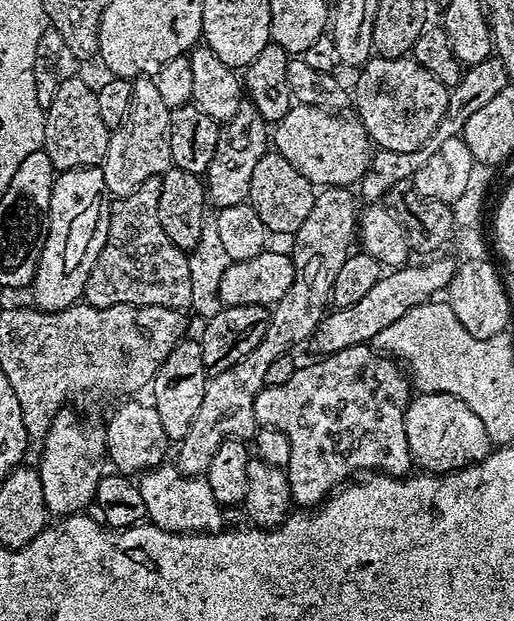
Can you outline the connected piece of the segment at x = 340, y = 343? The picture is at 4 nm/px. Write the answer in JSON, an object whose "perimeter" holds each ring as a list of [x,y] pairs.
{"perimeter":[[[435,259],[424,261],[421,267],[405,265],[389,270],[381,274],[379,281],[370,288],[370,293],[366,293],[366,297],[362,297],[362,301],[354,301],[354,305],[349,307],[329,310],[316,326],[316,332],[310,340],[310,346],[317,351],[315,354],[323,357],[338,353],[342,349],[350,349],[359,343],[371,344],[376,335],[382,333],[382,329],[386,329],[386,325],[394,325],[394,321],[410,313],[410,309],[435,300],[439,296],[436,294],[439,291],[441,294],[452,282],[458,266],[457,260]]]}

